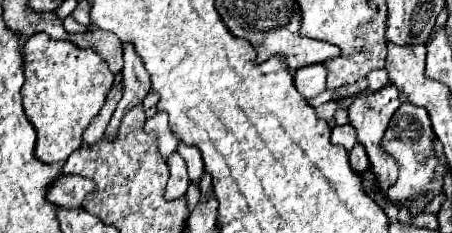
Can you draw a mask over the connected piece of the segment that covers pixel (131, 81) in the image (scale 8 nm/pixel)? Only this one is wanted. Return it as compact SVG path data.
M129 42L123 44L123 59L123 98L117 104L117 110L115 110L115 114L113 114L113 118L111 118L109 126L107 126L105 136L115 136L123 114L129 112L131 108L135 108L137 104L141 104L143 98L145 98L145 94L151 88L149 86L149 72L144 68L141 58L133 50L133 46L129 46Z

